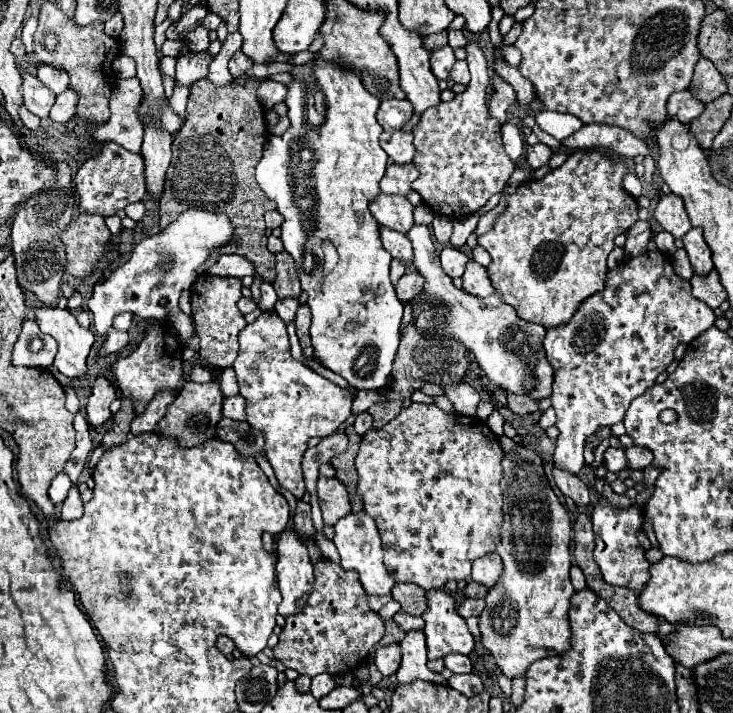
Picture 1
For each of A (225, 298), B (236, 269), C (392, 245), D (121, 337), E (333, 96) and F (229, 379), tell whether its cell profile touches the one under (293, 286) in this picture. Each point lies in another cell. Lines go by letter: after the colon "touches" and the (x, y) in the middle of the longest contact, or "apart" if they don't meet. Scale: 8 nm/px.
A: apart
B: apart
C: apart
D: apart
E: touches (296, 269)
F: apart

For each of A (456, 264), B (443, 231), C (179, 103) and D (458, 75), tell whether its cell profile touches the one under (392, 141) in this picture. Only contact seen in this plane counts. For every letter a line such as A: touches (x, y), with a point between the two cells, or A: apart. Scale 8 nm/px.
A: apart
B: apart
C: apart
D: apart

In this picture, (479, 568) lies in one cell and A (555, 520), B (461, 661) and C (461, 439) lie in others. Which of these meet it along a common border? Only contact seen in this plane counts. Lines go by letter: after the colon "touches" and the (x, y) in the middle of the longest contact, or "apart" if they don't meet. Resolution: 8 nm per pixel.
A: touches (501, 571)
B: apart
C: touches (478, 558)

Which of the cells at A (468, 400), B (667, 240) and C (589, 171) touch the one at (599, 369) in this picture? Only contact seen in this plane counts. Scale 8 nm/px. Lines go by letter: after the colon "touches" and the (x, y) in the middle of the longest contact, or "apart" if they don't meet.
A: apart
B: touches (663, 253)
C: touches (580, 304)

